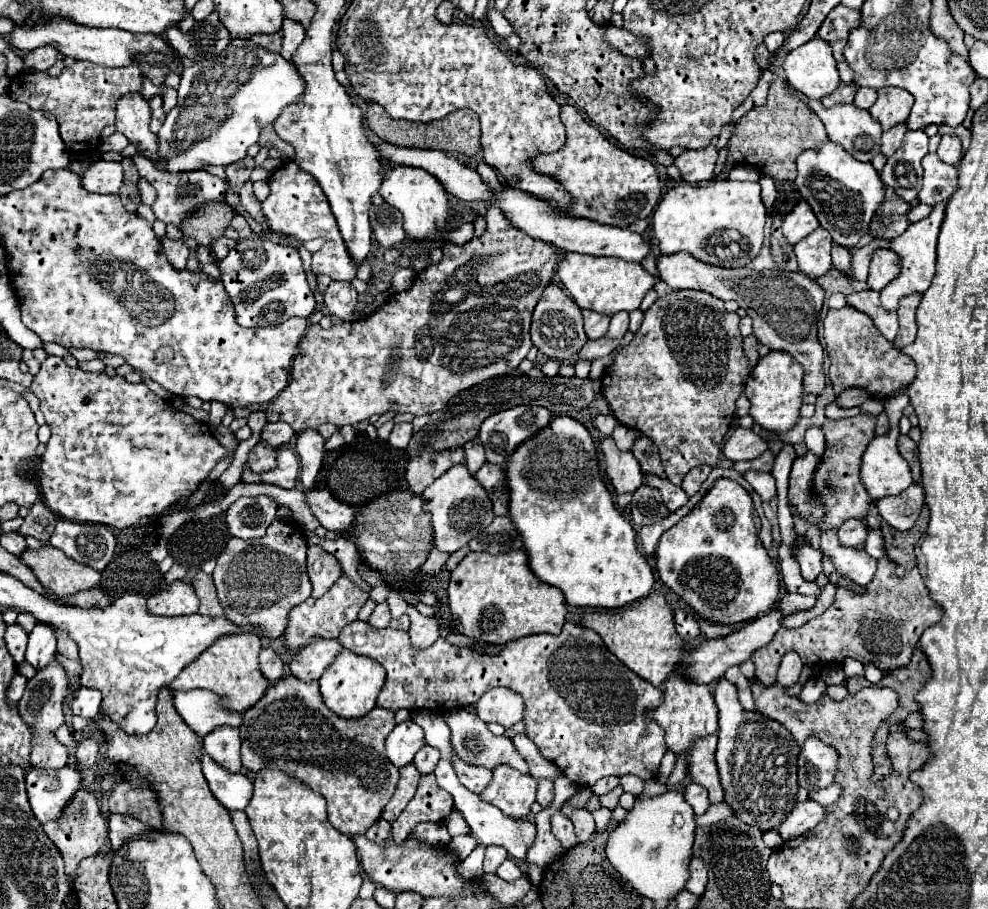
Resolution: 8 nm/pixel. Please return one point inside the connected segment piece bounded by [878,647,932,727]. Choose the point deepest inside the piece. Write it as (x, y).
(907, 681)

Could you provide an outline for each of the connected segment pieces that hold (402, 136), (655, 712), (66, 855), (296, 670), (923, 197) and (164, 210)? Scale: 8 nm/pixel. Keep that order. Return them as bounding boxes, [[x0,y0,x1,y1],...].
[[368,103,480,155],[646,665,718,755],[42,787,108,885],[290,639,344,681],[918,153,958,205],[132,155,226,227]]

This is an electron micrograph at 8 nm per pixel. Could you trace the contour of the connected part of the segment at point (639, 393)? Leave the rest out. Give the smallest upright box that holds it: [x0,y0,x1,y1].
[602,289,748,485]

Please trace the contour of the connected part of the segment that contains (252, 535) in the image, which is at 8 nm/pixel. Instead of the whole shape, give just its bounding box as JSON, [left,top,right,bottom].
[226,495,278,539]

